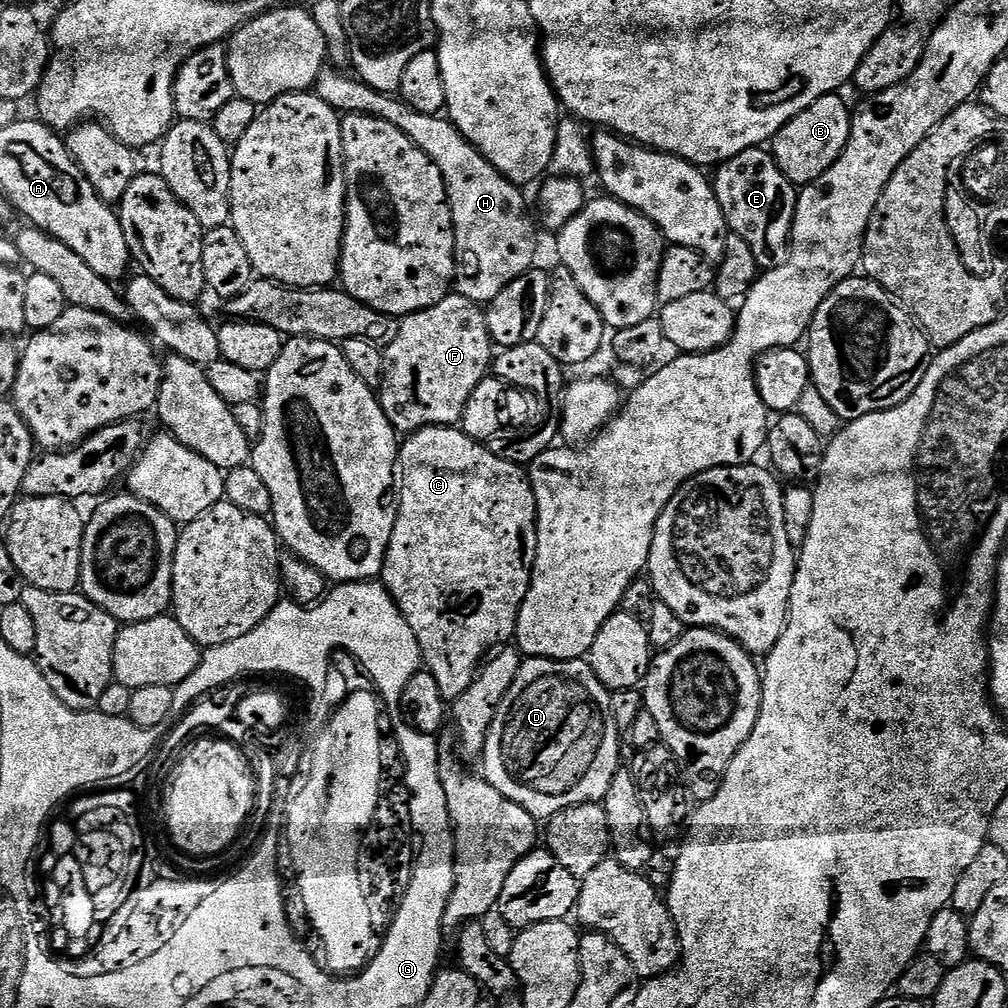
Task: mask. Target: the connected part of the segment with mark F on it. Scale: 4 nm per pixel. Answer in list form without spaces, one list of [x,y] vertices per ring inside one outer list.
[[[449,294],[434,306],[421,312],[411,312],[399,321],[400,329],[392,336],[388,348],[383,349],[384,373],[380,379],[378,399],[388,421],[397,433],[411,434],[420,428],[456,426],[464,419],[470,394],[489,375],[494,364],[494,345],[488,335],[485,309],[470,298]]]

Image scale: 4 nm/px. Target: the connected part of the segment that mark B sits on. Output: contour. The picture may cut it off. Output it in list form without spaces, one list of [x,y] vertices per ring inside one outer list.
[[[833,94],[818,98],[814,106],[806,106],[802,114],[790,118],[782,130],[773,136],[770,141],[770,151],[776,158],[776,164],[782,170],[782,174],[791,184],[803,186],[814,182],[842,154],[846,142],[850,138],[852,129],[852,112],[850,104],[843,100],[843,95]]]

